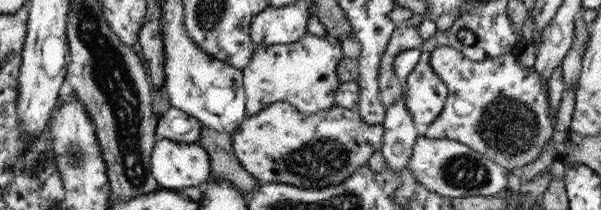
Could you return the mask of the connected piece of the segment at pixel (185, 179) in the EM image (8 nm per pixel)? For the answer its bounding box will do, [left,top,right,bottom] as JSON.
[149,138,210,192]

